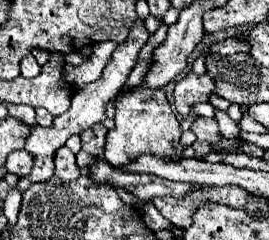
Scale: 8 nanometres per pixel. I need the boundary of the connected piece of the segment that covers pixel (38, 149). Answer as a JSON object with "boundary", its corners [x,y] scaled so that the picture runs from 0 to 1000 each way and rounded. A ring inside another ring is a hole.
{"boundary":[[[513,83],[513,92],[491,108],[491,125],[483,125],[476,167],[468,167],[461,183],[439,183],[439,200],[424,208],[416,250],[401,258],[401,275],[394,275],[387,300],[379,300],[379,325],[357,333],[357,342],[342,342],[342,350],[312,350],[312,358],[275,392],[260,458],[238,467],[230,483],[208,483],[201,508],[193,508],[193,525],[178,525],[178,533],[141,525],[141,517],[119,525],[119,558],[112,558],[112,575],[97,583],[97,608],[89,608],[89,617],[97,617],[112,642],[126,642],[134,675],[126,675],[126,700],[119,700],[112,733],[74,742],[74,758],[59,767],[59,783],[67,783],[74,800],[89,800],[89,792],[97,792],[112,767],[126,767],[126,758],[164,758],[164,750],[186,750],[186,742],[201,733],[201,625],[223,625],[260,567],[305,558],[320,533],[335,533],[335,525],[394,500],[394,442],[401,442],[401,425],[416,425],[416,417],[431,408],[431,392],[446,383],[446,367],[468,350],[476,308],[491,300],[491,283],[498,283],[498,267],[506,267],[513,217],[520,217],[528,192],[550,175],[550,158],[558,158],[558,142],[543,133],[535,92]]]}

